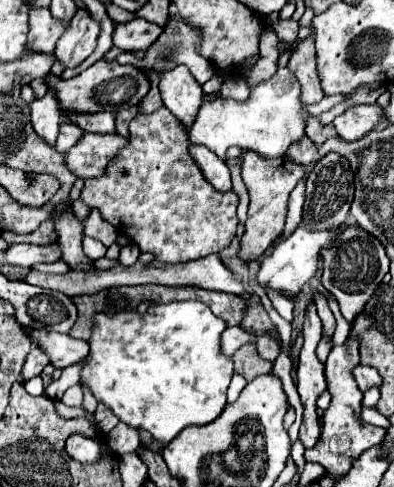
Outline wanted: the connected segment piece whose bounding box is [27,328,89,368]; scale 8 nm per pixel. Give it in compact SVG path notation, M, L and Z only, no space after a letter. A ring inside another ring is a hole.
M29 328L29 336L35 344L39 344L51 358L51 364L55 368L67 368L75 362L85 360L89 354L89 342L71 338L69 334L49 332L47 328Z

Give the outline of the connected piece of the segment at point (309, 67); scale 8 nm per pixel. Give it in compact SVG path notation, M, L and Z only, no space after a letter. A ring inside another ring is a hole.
M307 36L305 40L299 42L287 66L295 72L297 80L303 86L301 98L305 104L315 104L325 96L321 90L321 78L317 72L317 52L313 44L313 36Z

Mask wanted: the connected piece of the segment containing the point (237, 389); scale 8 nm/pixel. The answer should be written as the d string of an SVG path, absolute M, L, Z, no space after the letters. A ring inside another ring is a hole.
M235 374L233 376L233 380L231 380L231 386L229 386L229 392L227 392L227 400L229 402L235 402L237 398L239 398L239 394L241 394L241 390L243 390L243 376L241 374Z

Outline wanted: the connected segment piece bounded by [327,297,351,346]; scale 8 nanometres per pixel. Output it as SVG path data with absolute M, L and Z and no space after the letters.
M328 297L327 302L336 319L337 324L332 337L333 345L341 345L348 338L349 332L351 330L351 324L342 316L338 304L334 298Z

